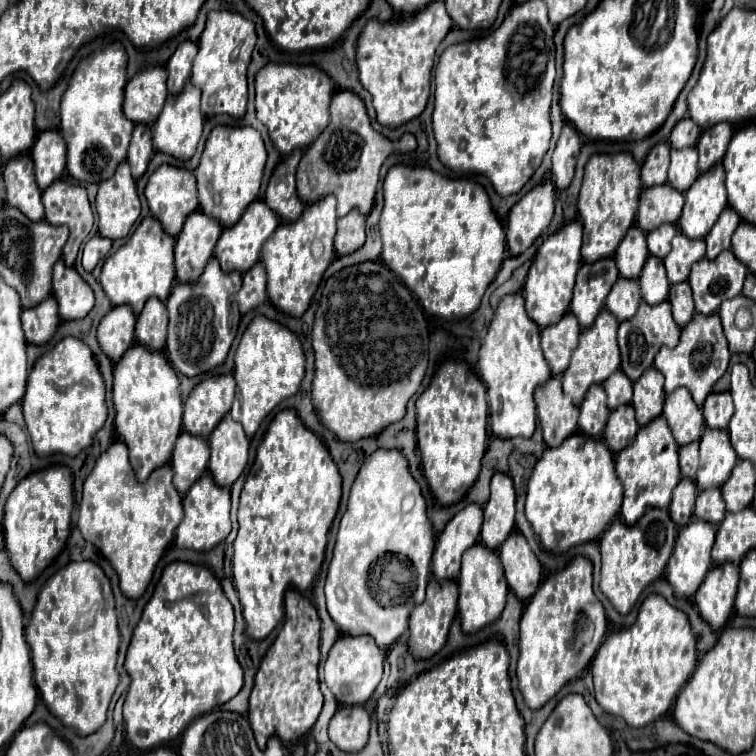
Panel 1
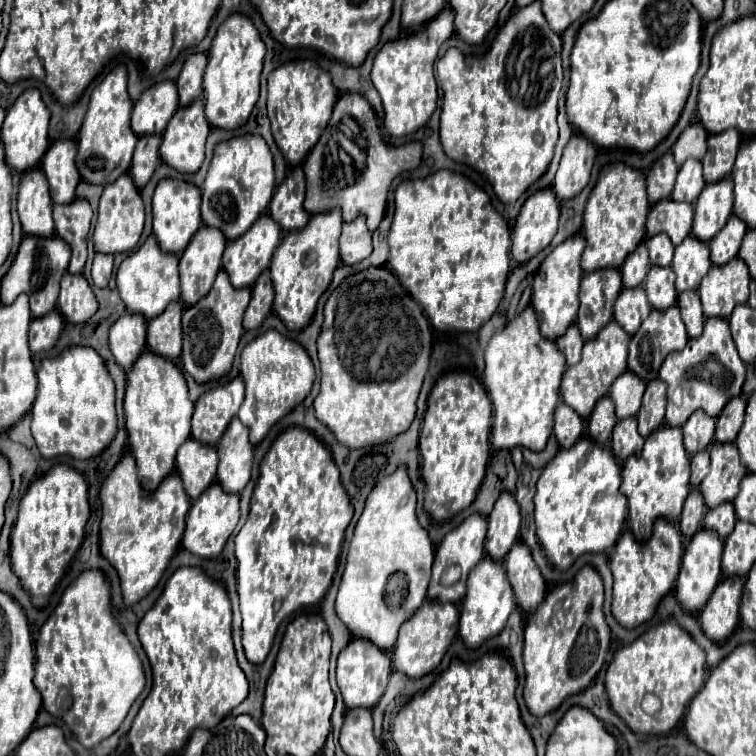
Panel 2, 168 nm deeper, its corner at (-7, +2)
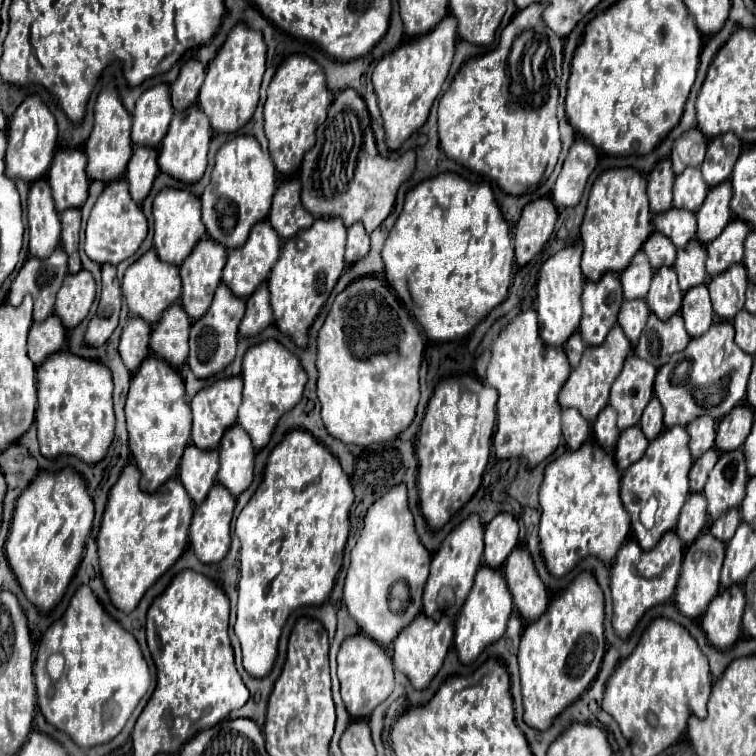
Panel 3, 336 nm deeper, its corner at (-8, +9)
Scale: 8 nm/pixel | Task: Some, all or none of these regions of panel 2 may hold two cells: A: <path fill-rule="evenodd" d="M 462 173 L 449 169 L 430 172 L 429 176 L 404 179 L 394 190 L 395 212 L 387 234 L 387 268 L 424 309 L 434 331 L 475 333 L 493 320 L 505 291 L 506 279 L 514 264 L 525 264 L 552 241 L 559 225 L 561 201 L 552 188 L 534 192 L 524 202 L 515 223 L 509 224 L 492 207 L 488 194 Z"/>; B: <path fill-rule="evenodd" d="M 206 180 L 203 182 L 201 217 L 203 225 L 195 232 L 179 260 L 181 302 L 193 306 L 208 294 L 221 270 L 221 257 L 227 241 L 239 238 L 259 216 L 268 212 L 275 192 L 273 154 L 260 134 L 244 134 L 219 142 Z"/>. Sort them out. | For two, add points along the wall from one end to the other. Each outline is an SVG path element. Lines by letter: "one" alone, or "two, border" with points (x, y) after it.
A: two, border (511, 225), (509, 228), (511, 241), (510, 258), (512, 262)
B: two, border (203, 225), (211, 225), (214, 228), (218, 228), (227, 240)

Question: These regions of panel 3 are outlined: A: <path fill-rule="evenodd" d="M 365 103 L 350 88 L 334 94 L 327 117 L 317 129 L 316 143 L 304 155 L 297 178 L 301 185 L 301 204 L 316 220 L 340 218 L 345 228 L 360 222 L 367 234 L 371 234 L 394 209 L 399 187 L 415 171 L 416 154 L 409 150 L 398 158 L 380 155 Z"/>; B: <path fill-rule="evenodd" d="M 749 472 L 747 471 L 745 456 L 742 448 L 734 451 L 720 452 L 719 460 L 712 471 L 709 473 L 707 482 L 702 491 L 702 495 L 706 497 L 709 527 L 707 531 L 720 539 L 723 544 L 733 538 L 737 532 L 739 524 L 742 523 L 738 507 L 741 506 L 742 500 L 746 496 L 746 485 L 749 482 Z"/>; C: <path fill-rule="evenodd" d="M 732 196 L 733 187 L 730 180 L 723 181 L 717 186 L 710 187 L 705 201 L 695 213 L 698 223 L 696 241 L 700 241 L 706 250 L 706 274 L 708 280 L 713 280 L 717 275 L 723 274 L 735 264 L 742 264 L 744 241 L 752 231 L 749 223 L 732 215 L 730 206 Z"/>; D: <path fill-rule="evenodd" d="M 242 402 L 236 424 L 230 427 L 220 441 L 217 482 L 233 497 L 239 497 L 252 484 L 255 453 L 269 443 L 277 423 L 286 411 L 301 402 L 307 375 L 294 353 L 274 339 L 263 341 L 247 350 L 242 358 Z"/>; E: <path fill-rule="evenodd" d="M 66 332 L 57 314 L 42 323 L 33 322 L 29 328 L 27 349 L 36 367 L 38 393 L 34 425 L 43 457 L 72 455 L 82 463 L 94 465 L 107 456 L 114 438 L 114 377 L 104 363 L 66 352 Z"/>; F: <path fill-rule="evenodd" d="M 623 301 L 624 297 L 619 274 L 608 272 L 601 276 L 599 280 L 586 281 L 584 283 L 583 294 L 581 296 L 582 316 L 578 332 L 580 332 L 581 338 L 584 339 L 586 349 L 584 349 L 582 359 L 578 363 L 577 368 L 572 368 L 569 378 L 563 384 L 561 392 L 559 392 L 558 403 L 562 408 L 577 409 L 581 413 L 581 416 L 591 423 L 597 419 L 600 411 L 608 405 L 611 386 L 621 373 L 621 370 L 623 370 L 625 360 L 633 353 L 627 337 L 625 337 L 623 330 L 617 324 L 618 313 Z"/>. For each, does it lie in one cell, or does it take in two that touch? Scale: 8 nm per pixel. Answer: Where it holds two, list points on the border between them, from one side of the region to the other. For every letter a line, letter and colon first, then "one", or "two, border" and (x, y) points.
A: one
B: two, border (737, 508), (731, 508), (710, 521)
C: two, border (734, 216), (716, 237), (704, 245)
D: two, border (236, 425), (248, 435), (255, 452)
E: two, border (62, 349), (51, 354), (36, 368)
F: two, border (616, 323), (608, 331), (602, 342), (586, 346)

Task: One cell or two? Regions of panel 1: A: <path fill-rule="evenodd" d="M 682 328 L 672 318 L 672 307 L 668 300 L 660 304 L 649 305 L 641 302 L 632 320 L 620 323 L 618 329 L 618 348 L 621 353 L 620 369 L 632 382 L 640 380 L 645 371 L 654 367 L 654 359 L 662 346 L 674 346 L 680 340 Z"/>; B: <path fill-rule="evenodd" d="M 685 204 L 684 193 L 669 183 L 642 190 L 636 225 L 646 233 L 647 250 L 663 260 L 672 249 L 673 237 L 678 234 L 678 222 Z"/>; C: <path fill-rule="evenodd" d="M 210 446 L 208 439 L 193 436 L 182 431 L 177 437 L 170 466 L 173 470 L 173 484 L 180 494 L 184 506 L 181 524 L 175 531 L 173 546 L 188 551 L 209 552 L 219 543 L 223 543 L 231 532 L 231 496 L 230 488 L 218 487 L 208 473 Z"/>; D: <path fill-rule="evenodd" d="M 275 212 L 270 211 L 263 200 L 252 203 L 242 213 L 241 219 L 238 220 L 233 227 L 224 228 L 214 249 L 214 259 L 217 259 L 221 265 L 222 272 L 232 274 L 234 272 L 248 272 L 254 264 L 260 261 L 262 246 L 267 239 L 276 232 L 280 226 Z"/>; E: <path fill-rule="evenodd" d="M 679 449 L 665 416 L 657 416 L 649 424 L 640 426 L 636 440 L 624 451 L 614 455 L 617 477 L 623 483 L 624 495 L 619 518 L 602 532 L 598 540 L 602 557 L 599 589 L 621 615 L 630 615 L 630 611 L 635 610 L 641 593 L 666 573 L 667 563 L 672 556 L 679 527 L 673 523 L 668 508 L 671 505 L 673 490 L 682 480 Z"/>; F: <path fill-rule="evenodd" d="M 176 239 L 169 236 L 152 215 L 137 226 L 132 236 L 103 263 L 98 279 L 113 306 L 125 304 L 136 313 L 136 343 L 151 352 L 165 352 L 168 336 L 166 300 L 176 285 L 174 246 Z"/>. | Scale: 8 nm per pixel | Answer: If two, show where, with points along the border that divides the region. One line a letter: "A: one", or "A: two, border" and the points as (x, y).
A: one
B: two, border (676, 226), (672, 223), (661, 224), (646, 233)
C: two, border (207, 473), (203, 473), (182, 495)
D: one
E: two, border (667, 510), (656, 507), (650, 508), (632, 524), (628, 524), (619, 518)
F: two, border (165, 303), (157, 297), (151, 296), (136, 315)

